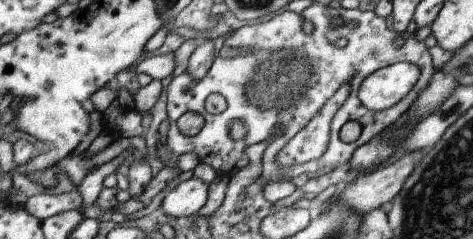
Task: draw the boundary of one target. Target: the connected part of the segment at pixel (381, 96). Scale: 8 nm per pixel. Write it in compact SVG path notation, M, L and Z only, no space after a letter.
M409 62L394 63L376 69L360 82L358 100L371 111L381 111L401 99L416 82L419 68Z

